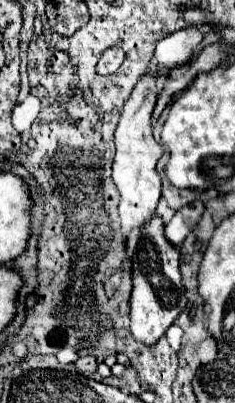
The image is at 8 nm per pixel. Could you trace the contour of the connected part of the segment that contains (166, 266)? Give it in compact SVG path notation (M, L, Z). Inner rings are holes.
M153 216L153 220L143 228L137 236L135 254L133 254L133 292L131 292L131 336L145 344L153 346L167 328L177 320L183 306L187 304L185 288L181 286L181 274L179 274L179 252L167 242L163 236L163 222L159 216Z

